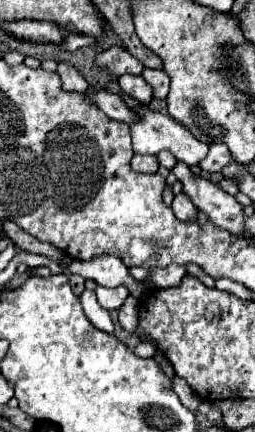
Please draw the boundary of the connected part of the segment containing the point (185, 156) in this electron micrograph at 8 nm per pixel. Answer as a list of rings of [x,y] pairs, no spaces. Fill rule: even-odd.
[[[147,106],[135,108],[143,116],[139,124],[131,126],[133,134],[133,152],[135,154],[157,154],[161,150],[169,150],[177,160],[193,166],[199,164],[207,154],[209,146],[197,140],[183,124],[171,120],[161,112],[153,112]]]

